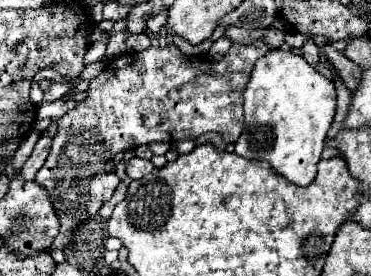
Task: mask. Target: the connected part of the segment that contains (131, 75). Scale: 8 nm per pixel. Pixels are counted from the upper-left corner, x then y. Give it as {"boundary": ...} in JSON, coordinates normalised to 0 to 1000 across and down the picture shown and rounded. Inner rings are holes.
{"boundary":[[[685,145],[668,167],[625,159],[620,188],[593,225],[566,225],[528,203],[496,203],[474,167],[404,167],[388,188],[350,188],[296,217],[286,254],[243,290],[237,355],[210,370],[199,399],[156,435],[156,486],[146,493],[135,565],[124,572],[113,616],[97,630],[97,659],[124,681],[124,696],[135,703],[135,732],[162,790],[162,841],[135,906],[173,906],[189,884],[205,819],[259,783],[270,746],[302,717],[307,688],[323,667],[313,638],[313,594],[302,587],[318,551],[367,522],[528,507],[555,478],[588,478],[604,493],[609,522],[631,522],[652,478],[658,442],[658,312],[668,304],[679,239],[722,181],[728,174],[712,159],[712,145]]]}

